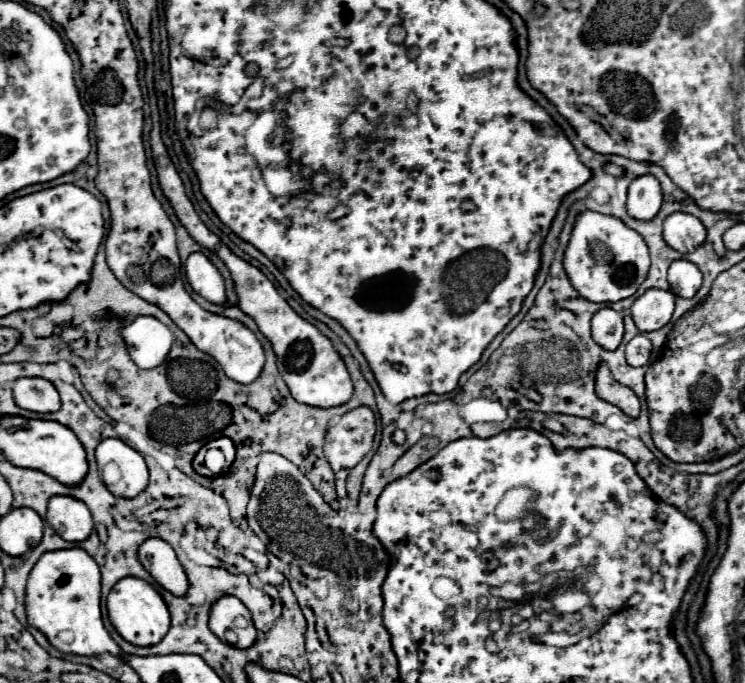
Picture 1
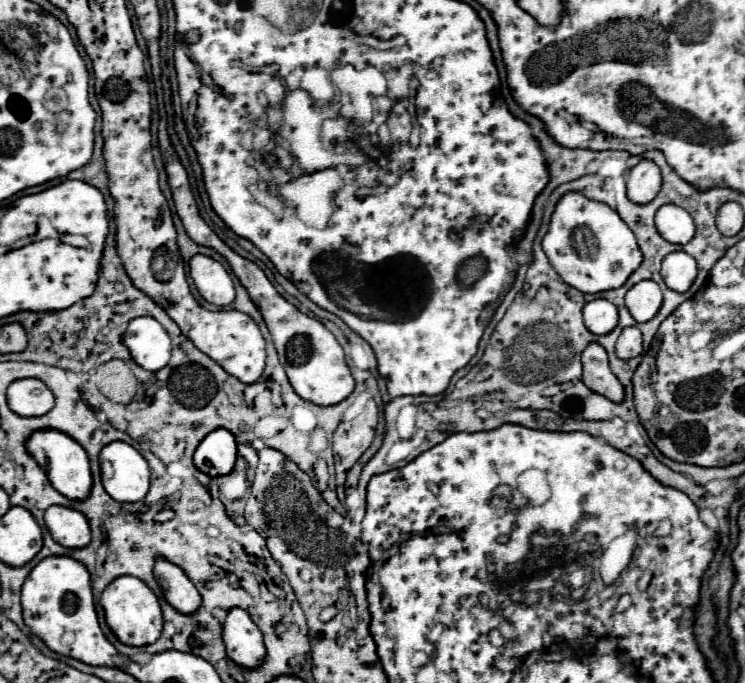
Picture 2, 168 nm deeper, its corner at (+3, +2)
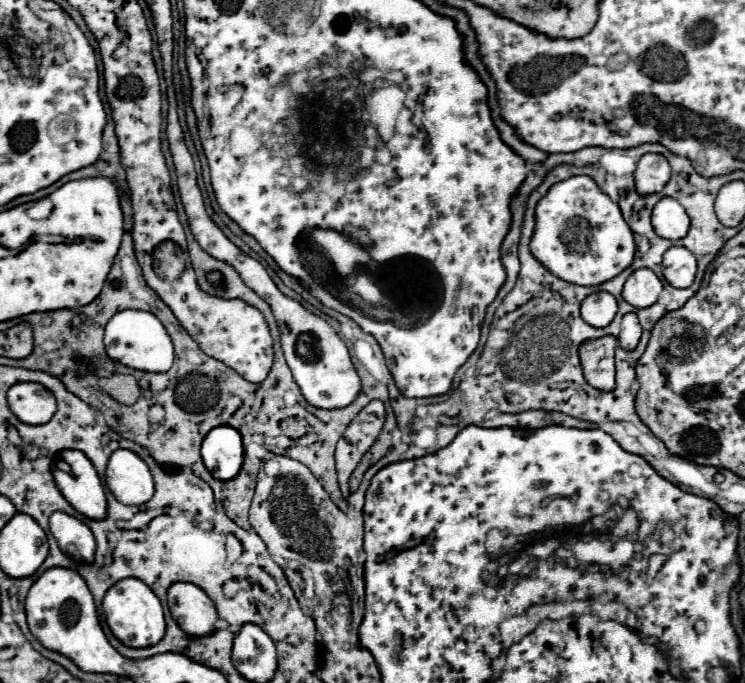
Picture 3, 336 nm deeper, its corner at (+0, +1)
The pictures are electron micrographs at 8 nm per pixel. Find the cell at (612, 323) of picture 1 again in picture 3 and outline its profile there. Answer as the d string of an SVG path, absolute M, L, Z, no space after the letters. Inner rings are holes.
M606 291L592 293L582 303L582 319L592 327L608 327L616 311L618 311L618 303Z

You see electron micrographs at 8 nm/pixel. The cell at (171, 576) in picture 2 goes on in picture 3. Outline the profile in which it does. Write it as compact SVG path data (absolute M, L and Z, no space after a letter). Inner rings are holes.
M176 581L168 587L168 607L176 623L192 637L210 635L218 613L210 597L194 583Z

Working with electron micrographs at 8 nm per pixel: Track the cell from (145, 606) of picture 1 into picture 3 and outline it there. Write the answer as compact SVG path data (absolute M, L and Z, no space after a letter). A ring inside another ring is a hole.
M122 579L116 585L112 585L104 595L102 607L106 613L106 623L112 629L114 637L120 639L126 647L150 647L164 637L166 623L162 605L154 591L140 579Z

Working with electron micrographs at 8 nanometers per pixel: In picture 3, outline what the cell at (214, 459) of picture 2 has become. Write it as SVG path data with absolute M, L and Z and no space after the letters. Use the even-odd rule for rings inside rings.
M214 427L202 443L202 461L214 479L228 481L242 467L242 439L234 427Z

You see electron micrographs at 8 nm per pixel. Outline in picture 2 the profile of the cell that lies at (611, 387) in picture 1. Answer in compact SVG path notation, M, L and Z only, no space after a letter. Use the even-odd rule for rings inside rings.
M589 342L581 352L583 362L583 382L597 394L603 394L611 402L623 402L623 386L609 368L607 352L601 344Z

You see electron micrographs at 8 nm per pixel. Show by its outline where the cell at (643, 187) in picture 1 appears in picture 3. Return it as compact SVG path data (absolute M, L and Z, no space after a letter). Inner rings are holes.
M646 153L634 171L638 195L660 193L670 179L670 165L662 155Z

